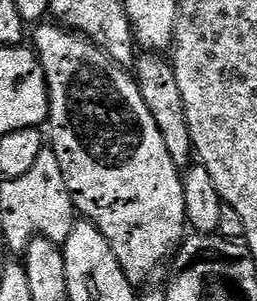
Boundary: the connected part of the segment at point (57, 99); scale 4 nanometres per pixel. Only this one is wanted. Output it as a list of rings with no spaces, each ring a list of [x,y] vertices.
[[[45,21],[35,28],[34,50],[48,86],[48,118],[46,135],[53,153],[62,165],[66,189],[77,212],[87,222],[94,224],[110,241],[122,273],[133,285],[144,285],[148,278],[173,258],[174,252],[186,238],[188,218],[181,168],[170,161],[170,153],[142,101],[135,78],[125,68],[118,66],[98,45],[55,21]]]

